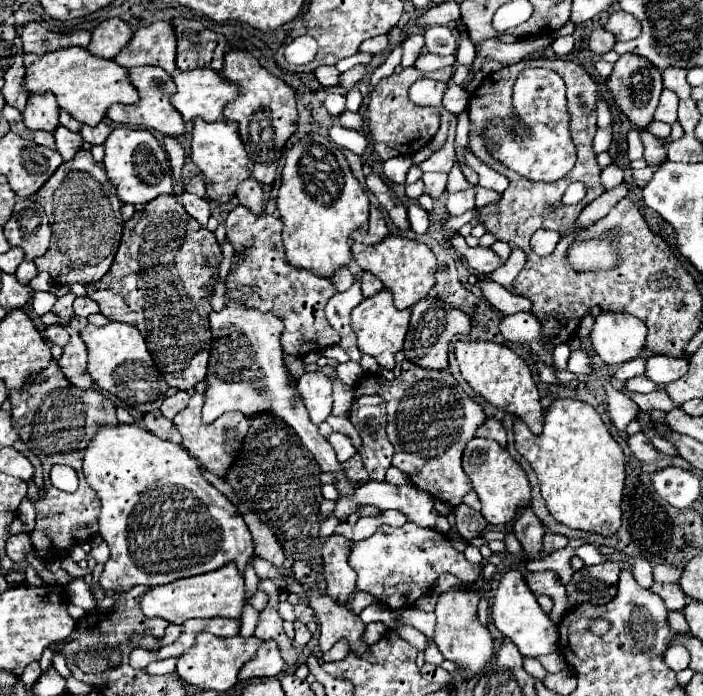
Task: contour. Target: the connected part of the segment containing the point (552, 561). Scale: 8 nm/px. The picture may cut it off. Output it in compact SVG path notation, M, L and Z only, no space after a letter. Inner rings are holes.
M569 538L569 544L563 550L557 550L553 554L545 556L543 560L529 560L527 562L527 570L531 570L531 572L537 572L537 570L555 570L561 576L563 584L567 584L571 574L573 574L570 566L571 556L575 554L577 546L585 543L586 541L583 538Z

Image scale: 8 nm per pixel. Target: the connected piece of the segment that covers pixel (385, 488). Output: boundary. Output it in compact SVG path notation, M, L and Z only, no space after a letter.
M389 482L361 484L357 486L353 500L337 500L337 508L333 510L333 514L339 520L345 520L349 514L353 514L353 504L373 504L381 510L393 508L403 512L409 522L429 528L433 528L437 520L437 516L433 514L433 496L421 492L421 488L413 484L403 486L393 486Z

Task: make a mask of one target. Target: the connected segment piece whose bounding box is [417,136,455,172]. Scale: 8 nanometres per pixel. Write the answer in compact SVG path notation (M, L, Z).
M453 136L447 142L447 146L439 152L433 152L427 160L423 160L421 164L417 164L423 172L449 172L453 166L453 158L455 158L455 150L453 150Z

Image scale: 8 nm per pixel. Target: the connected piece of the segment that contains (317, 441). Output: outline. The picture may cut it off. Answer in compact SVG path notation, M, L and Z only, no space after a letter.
M229 300L223 310L209 314L211 332L213 332L213 350L209 358L209 372L207 372L207 392L205 392L205 406L203 406L203 420L209 424L217 420L223 412L239 410L245 416L253 416L253 412L273 410L281 420L285 420L297 436L303 440L305 448L315 456L321 470L335 476L339 498L349 496L355 492L355 484L347 482L345 470L337 460L331 444L319 434L317 426L311 424L305 406L301 404L301 396L295 388L289 386L287 370L283 364L283 348L279 336L283 332L283 324L275 318L273 312L261 312L257 308L247 308L243 300Z

